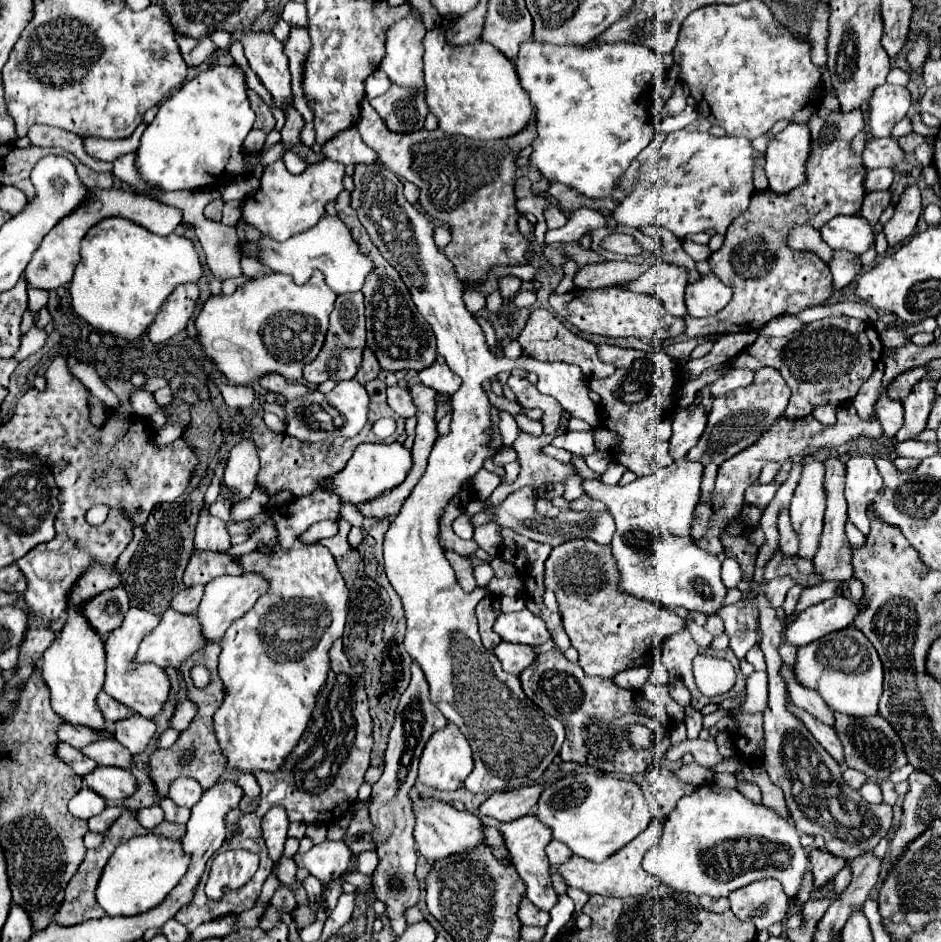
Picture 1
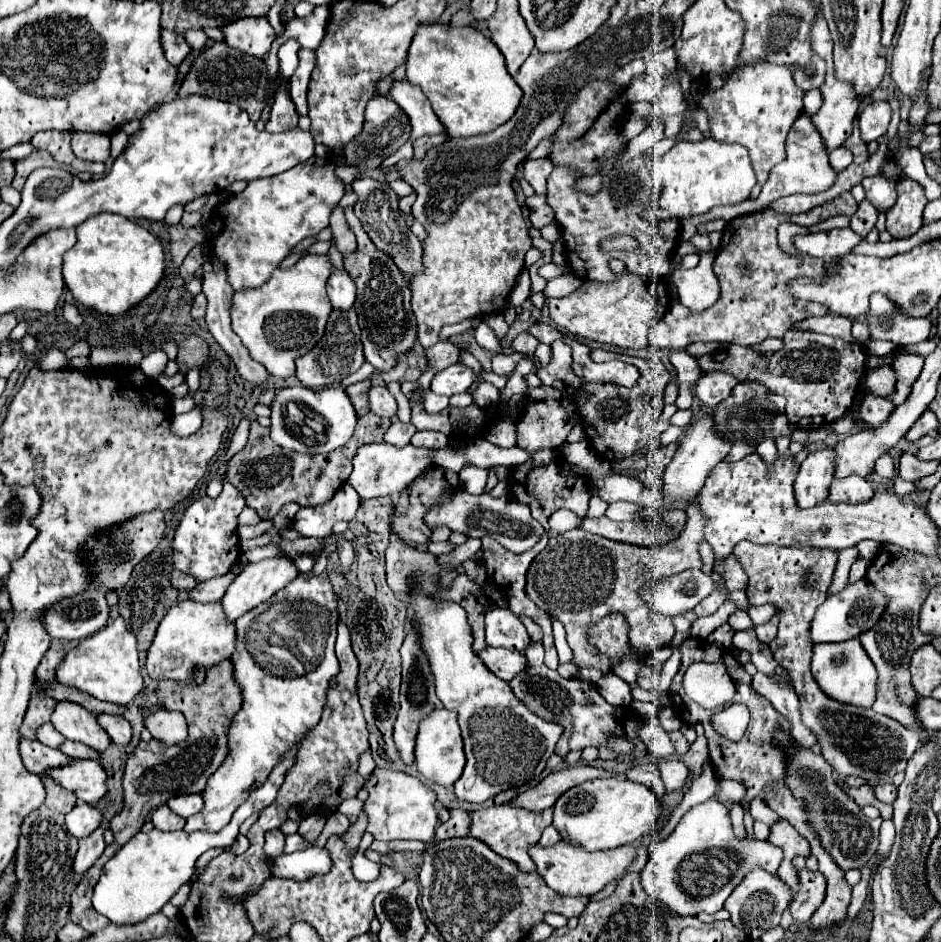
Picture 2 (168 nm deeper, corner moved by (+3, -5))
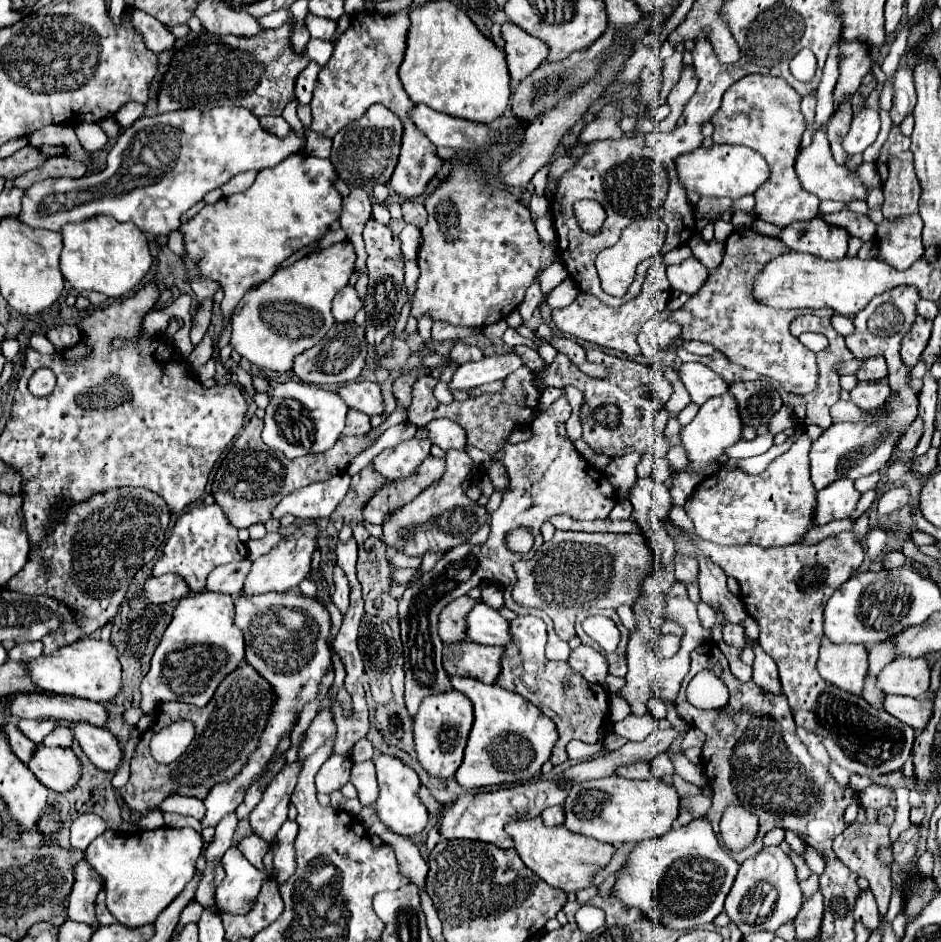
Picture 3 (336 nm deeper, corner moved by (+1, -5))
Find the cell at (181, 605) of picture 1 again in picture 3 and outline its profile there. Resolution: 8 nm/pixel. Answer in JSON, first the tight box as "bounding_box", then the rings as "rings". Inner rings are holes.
{"bounding_box":[206,559,252,597],"rings":[[[250,559],[234,561],[234,563],[228,563],[228,565],[220,565],[218,569],[214,569],[208,575],[206,591],[226,593],[226,595],[236,597],[238,593],[242,593],[242,585],[244,585],[244,579],[246,579],[246,575],[250,571],[250,565],[252,565]]]}

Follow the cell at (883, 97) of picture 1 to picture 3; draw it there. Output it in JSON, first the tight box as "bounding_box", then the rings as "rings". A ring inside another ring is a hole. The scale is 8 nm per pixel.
{"bounding_box":[842,107,880,155],"rings":[[[866,107],[860,113],[856,113],[852,119],[852,129],[842,143],[846,153],[850,155],[864,153],[864,149],[876,141],[878,131],[880,131],[880,115],[876,109]]]}

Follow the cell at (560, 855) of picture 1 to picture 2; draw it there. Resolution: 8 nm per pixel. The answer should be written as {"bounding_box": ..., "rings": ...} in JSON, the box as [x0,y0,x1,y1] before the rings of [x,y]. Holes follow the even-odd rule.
{"bounding_box":[540,825,562,845],"rings":[[[548,825],[544,831],[542,831],[542,837],[540,837],[540,843],[542,845],[554,845],[556,841],[560,841],[562,837],[560,837],[560,833],[556,831],[556,827],[554,825]]]}

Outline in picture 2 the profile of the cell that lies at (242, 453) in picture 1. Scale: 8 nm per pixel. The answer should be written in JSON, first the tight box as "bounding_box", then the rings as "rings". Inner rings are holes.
{"bounding_box":[172,481,246,581],"rings":[[[227,481],[223,482],[222,493],[216,499],[200,497],[198,501],[194,501],[186,509],[174,533],[174,541],[172,541],[174,567],[192,575],[196,581],[208,581],[216,575],[228,573],[232,563],[236,563],[242,555],[238,533],[236,533],[238,527],[236,519],[244,507],[246,507],[244,497],[240,497],[240,493],[236,493],[236,489],[232,489],[232,485],[228,485]]]}

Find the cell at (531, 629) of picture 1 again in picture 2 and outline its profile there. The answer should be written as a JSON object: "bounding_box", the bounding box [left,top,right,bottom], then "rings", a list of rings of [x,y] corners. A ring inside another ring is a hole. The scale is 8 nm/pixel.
{"bounding_box":[484,607,530,651],"rings":[[[492,607],[484,615],[486,623],[486,645],[504,647],[510,651],[524,651],[528,647],[530,635],[526,633],[522,621],[504,607]]]}

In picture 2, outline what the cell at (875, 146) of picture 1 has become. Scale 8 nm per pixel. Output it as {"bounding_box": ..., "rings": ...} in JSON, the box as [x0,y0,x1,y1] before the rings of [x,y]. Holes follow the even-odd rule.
{"bounding_box":[844,121,868,165],"rings":[[[854,121],[854,129],[852,129],[852,135],[848,137],[848,141],[844,141],[844,147],[854,155],[854,163],[860,165],[868,159],[866,155],[866,143],[860,141],[860,131],[858,131],[858,123]]]}

